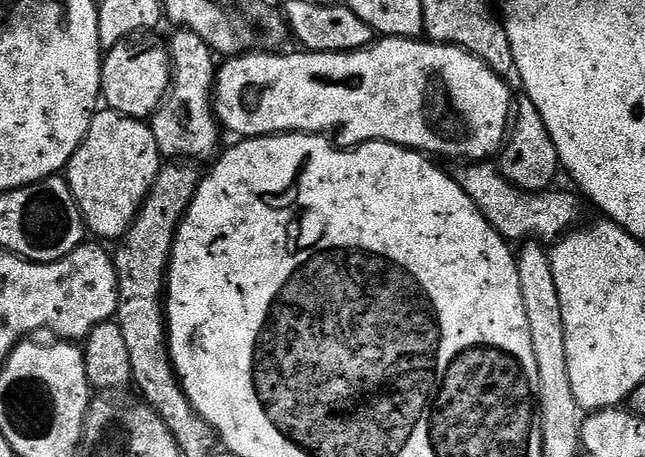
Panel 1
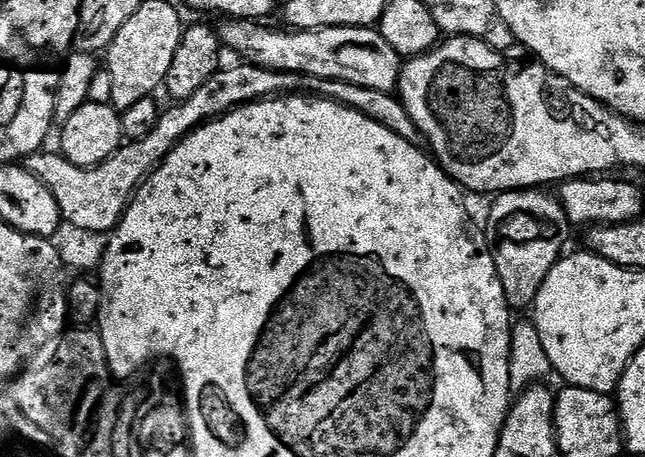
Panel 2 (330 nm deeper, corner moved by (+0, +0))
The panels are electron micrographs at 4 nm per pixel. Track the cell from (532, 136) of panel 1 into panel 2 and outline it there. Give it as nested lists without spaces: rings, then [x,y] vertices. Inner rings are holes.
[[[517,190],[515,192],[502,192],[495,197],[496,200],[492,204],[492,209],[488,212],[488,228],[486,224],[486,232],[490,237],[490,247],[492,249],[492,257],[494,258],[494,266],[498,270],[498,278],[502,282],[502,290],[506,294],[506,302],[508,307],[513,310],[519,310],[519,308],[531,309],[535,305],[538,298],[538,290],[542,290],[542,282],[546,282],[546,274],[550,274],[550,270],[562,259],[562,253],[565,251],[564,243],[568,240],[568,231],[570,231],[570,225],[568,223],[568,215],[564,212],[564,207],[560,205],[559,199],[555,195],[552,196],[548,190]]]

